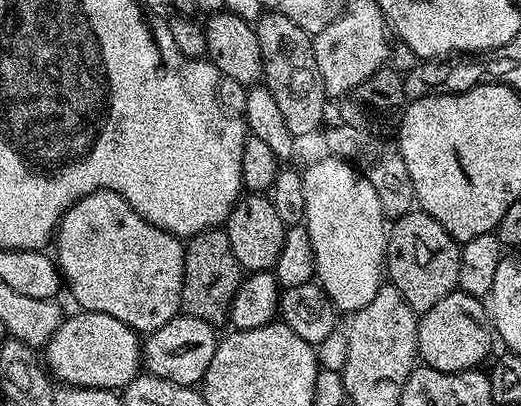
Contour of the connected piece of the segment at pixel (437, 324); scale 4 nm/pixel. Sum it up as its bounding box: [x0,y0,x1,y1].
[416,290,494,372]

